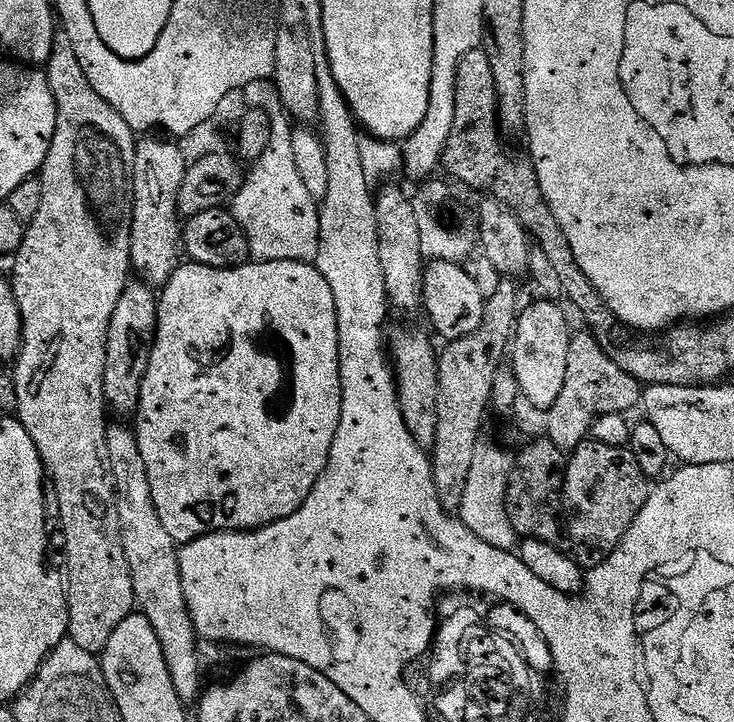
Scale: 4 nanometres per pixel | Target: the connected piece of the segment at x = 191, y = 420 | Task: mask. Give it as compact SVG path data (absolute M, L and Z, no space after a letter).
M265 260L242 264L238 268L211 268L205 264L184 262L177 267L158 296L156 336L146 378L142 382L140 411L134 417L138 450L142 450L142 462L146 462L146 474L150 478L150 490L158 518L162 518L166 534L170 534L177 545L189 544L210 532L255 532L257 528L265 528L267 524L290 518L290 514L294 514L294 510L306 502L310 490L314 490L314 482L318 482L330 458L330 446L334 446L334 434L338 434L341 414L338 314L334 306L334 293L330 291L326 278L322 278L315 263Z

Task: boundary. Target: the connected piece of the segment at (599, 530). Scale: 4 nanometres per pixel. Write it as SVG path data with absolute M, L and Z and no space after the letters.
M589 438L571 452L564 470L564 499L576 517L567 521L566 536L572 539L570 552L581 568L598 567L622 542L626 530L646 506L649 491L650 477L634 462L634 454L627 447L604 445Z

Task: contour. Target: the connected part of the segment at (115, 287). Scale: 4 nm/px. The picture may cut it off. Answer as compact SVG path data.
M57 34L54 38L54 50L50 54L46 65L50 90L54 94L56 103L56 129L54 138L50 142L50 150L44 159L44 166L38 173L42 182L42 207L38 214L34 214L32 220L27 221L24 230L24 241L19 252L15 253L16 265L10 271L10 283L12 293L18 302L18 310L22 318L22 338L20 339L20 351L15 357L14 379L16 382L16 411L20 425L30 434L34 446L40 455L40 461L44 464L47 479L56 487L56 500L60 503L60 524L64 527L64 552L68 555L68 576L66 572L66 595L68 597L68 636L82 650L93 654L103 653L106 642L110 642L110 634L118 630L118 625L128 616L133 615L136 608L136 595L134 594L134 582L130 578L130 566L126 562L126 550L122 550L122 534L118 522L118 506L116 505L116 487L112 481L112 475L108 469L106 458L106 434L110 427L110 420L104 417L106 405L104 402L104 371L106 370L106 334L110 330L110 314L114 314L114 306L118 306L118 298L122 298L124 288L130 282L130 269L132 268L132 171L134 170L134 158L136 157L137 133L90 86L86 79L86 73L82 70L82 62L78 62L78 54L74 54L74 42L63 34Z

